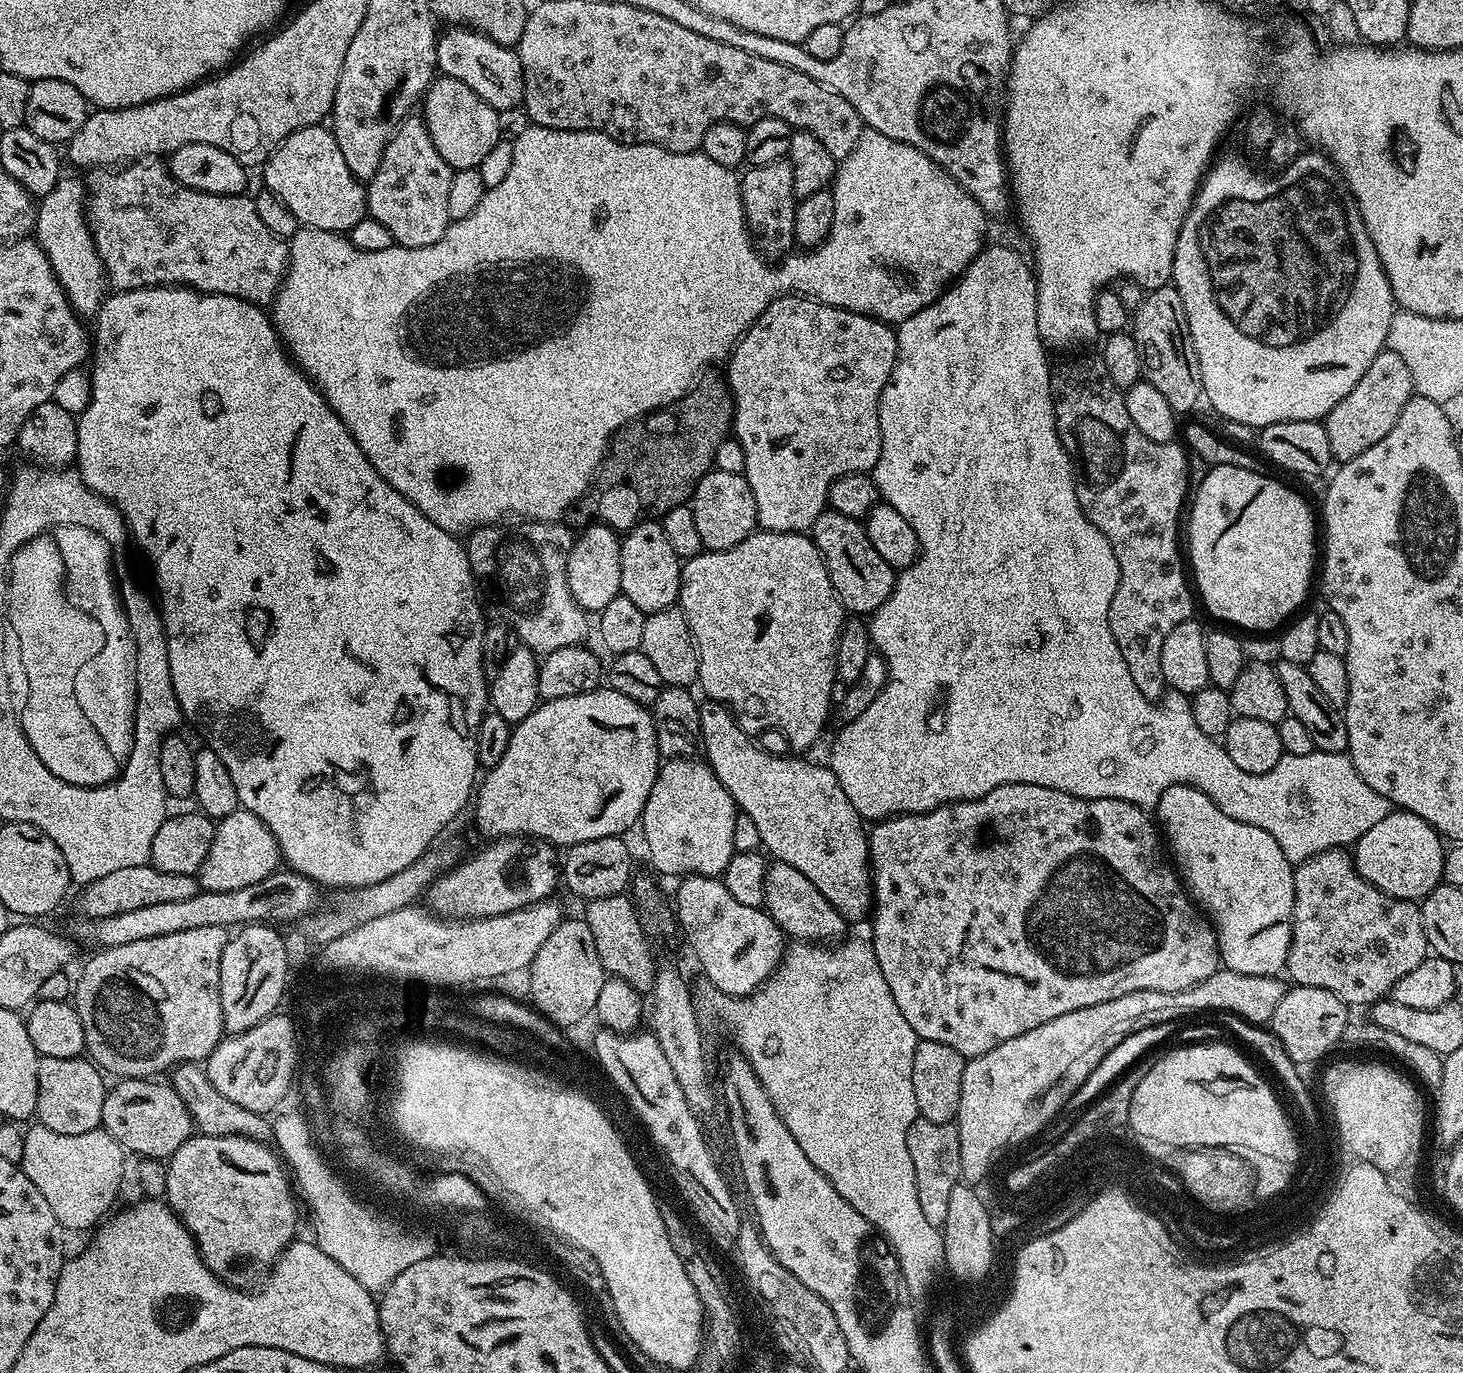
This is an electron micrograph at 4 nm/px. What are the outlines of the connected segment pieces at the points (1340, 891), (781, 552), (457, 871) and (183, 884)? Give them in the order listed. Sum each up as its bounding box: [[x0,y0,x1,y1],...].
[[1286,848,1429,1006],[678,530,846,754],[426,836,562,918],[76,863,201,920]]

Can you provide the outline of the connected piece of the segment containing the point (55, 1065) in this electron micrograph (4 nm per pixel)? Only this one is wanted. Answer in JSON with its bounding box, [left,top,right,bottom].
[35,1056,106,1134]

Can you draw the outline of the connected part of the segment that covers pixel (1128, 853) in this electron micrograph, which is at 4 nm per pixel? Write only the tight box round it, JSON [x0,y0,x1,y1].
[868,784,1221,1058]

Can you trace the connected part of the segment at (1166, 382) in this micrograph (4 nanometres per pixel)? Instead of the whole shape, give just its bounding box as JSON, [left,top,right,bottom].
[1130,286,1202,414]

